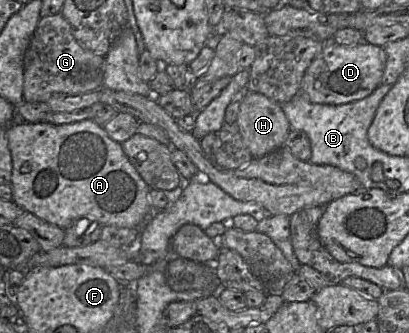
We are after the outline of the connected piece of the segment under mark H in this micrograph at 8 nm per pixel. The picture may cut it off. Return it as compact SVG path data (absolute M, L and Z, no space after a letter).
M250 90L241 100L236 123L254 159L283 147L291 129L280 104Z

